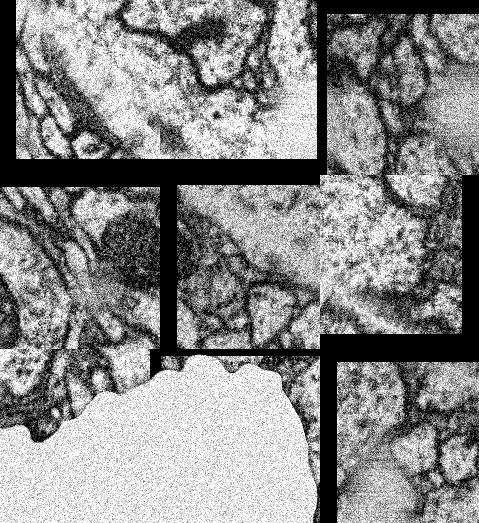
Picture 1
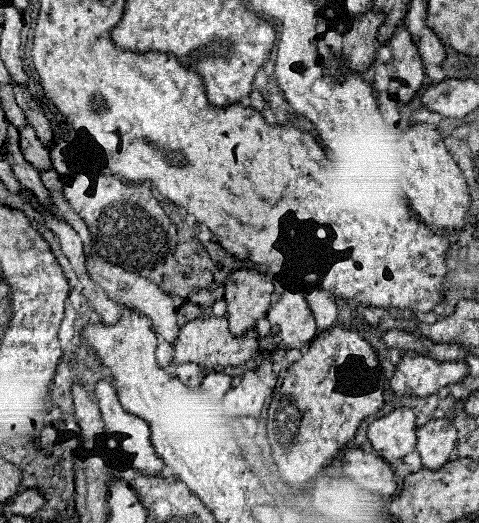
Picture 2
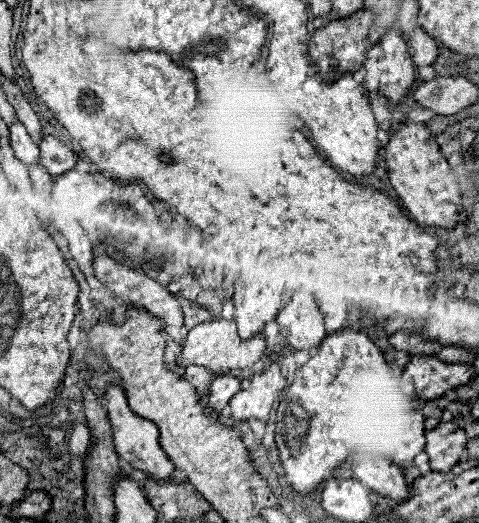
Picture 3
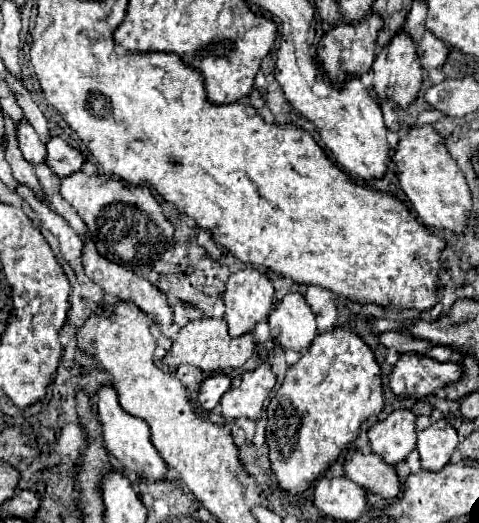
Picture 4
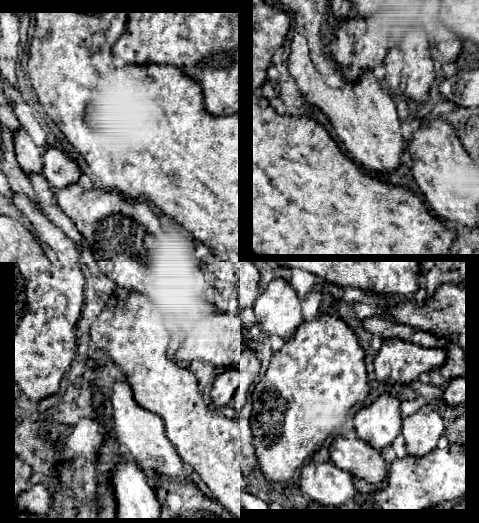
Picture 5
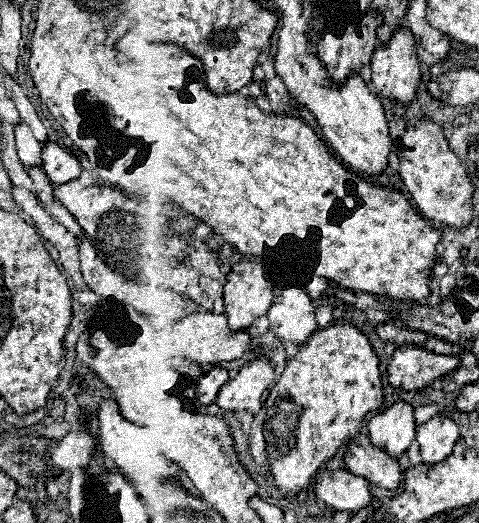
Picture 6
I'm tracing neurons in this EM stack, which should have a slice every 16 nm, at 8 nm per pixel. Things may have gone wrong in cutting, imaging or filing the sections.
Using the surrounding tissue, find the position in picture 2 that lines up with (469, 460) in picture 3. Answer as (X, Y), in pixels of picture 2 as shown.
(460, 458)

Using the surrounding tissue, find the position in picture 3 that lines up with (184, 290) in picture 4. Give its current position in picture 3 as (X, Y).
(193, 292)

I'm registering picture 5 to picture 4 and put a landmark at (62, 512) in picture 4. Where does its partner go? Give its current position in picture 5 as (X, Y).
(76, 506)

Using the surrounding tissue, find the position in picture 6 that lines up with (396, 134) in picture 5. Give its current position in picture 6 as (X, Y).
(383, 133)

